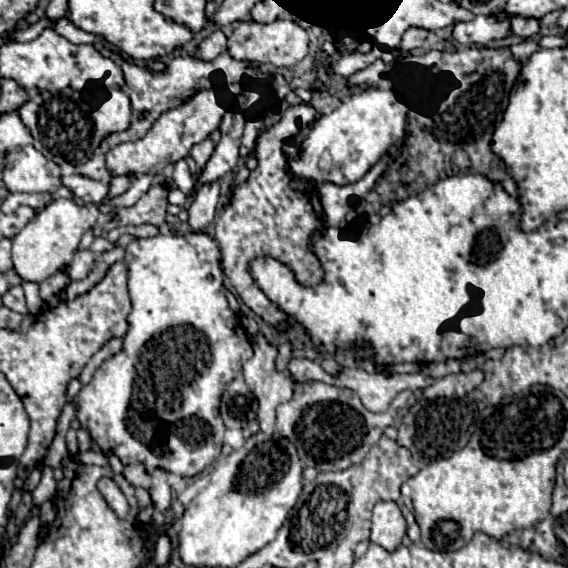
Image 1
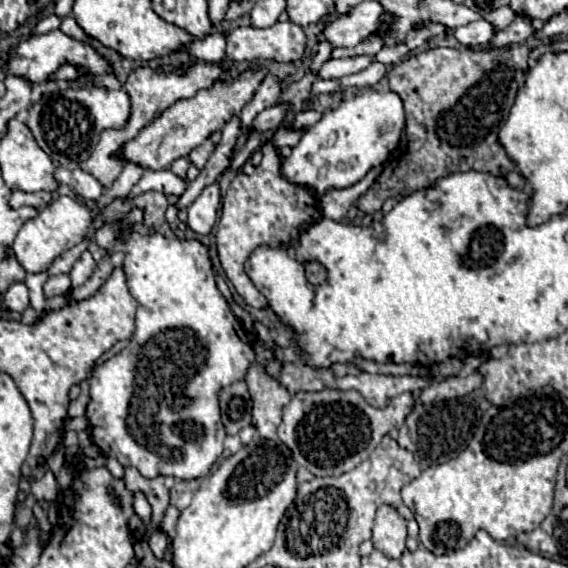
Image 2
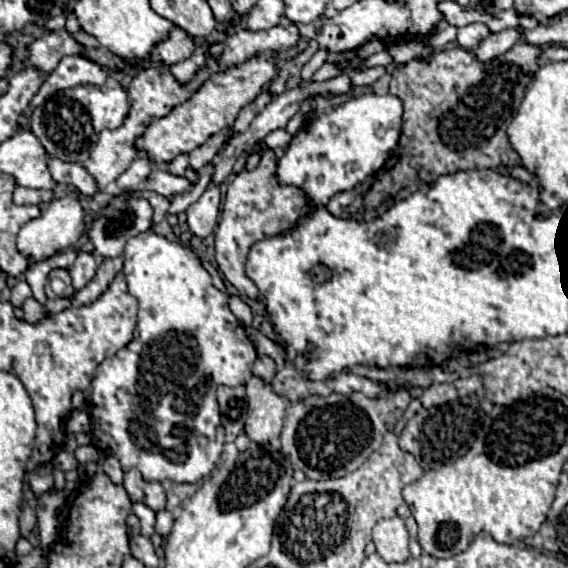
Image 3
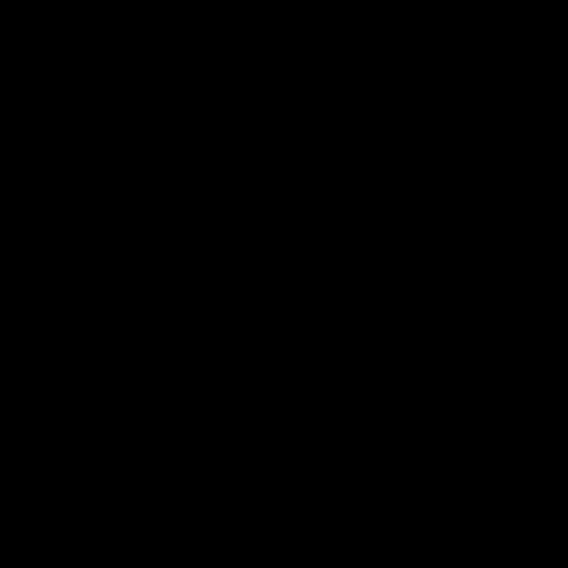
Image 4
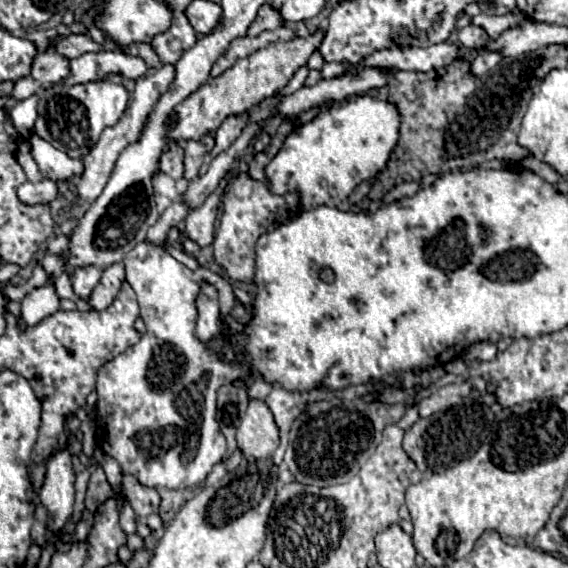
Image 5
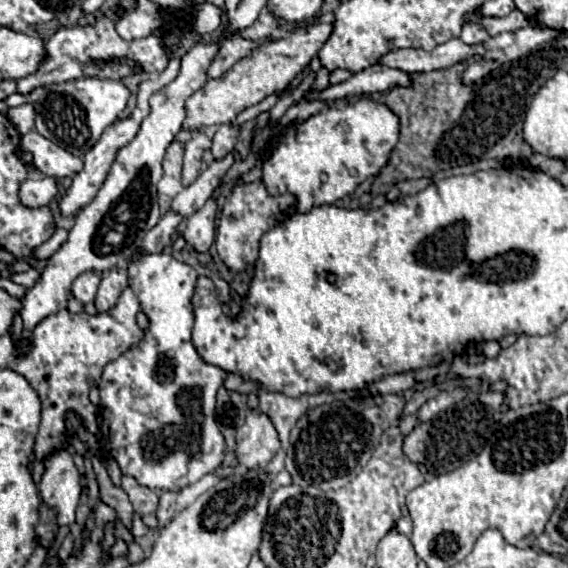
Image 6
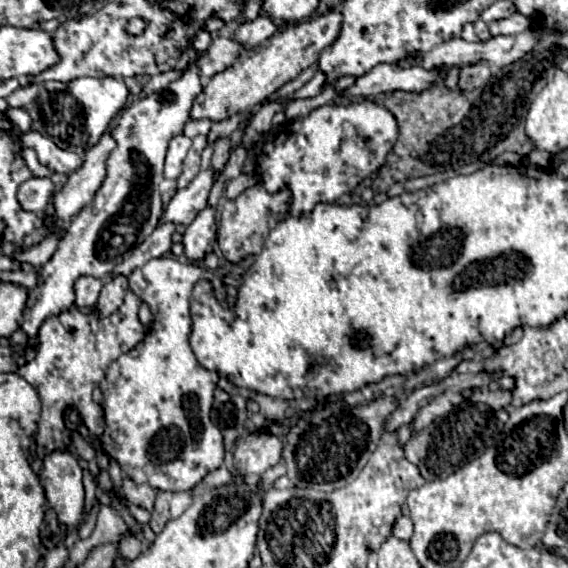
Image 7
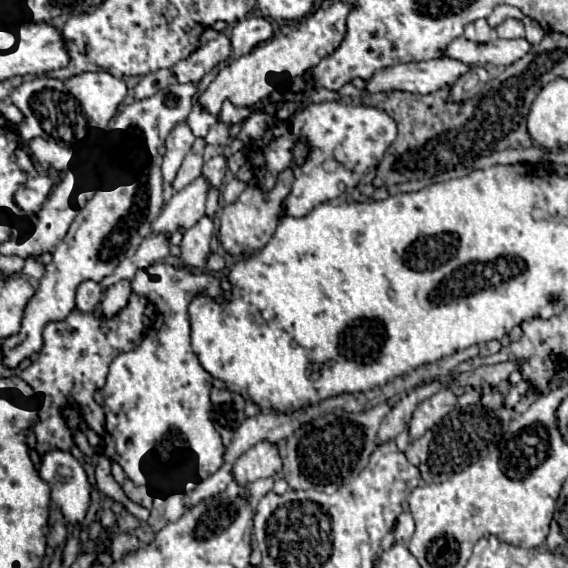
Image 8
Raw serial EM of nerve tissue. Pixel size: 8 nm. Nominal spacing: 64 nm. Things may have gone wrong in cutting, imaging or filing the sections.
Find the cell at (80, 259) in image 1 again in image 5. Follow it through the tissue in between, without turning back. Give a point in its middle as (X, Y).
(86, 279)

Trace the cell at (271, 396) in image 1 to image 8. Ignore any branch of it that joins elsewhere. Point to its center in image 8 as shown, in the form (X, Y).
(262, 462)

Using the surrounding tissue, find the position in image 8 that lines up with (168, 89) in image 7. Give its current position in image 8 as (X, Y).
(168, 89)

